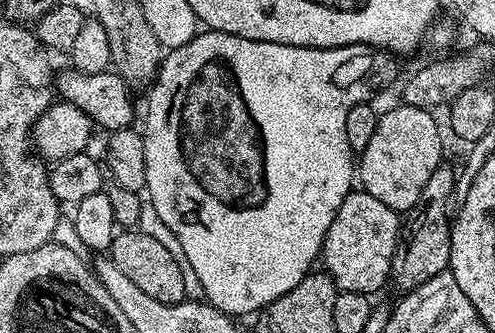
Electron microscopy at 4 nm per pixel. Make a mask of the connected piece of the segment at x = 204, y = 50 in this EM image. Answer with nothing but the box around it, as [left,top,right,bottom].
[141,31,398,315]

